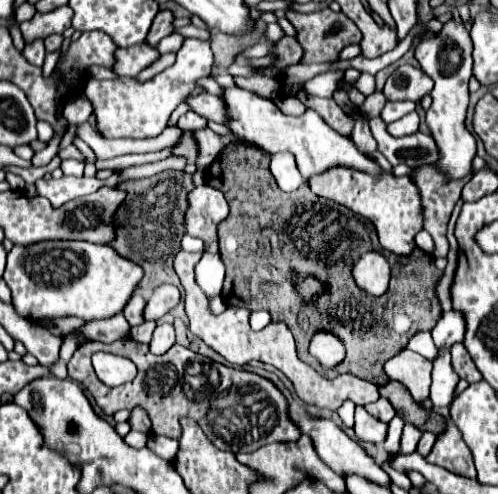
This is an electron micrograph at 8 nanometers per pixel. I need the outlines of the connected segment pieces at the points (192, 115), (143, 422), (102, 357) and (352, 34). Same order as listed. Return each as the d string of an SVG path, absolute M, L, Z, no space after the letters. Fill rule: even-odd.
M186 112L180 120L178 120L178 128L180 130L184 130L184 132L188 132L188 130L200 130L200 128L206 128L206 120L202 118L202 116L198 116L196 112Z
M134 408L132 416L130 416L130 428L132 430L140 430L140 432L150 432L150 418L146 416L146 412L142 408Z
M98 354L95 361L96 364L93 365L95 373L106 386L120 386L136 376L136 366L126 358L112 354Z
M330 8L310 14L288 10L286 18L296 28L296 40L304 48L304 56L300 60L304 64L338 62L338 54L346 44L358 44L362 40L358 26L342 12L332 12ZM336 22L342 22L344 30L338 34L328 34Z

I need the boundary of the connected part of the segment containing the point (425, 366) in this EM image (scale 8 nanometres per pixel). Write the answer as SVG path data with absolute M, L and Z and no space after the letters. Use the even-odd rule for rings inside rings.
M402 350L384 364L384 370L392 380L404 382L406 388L410 388L410 394L416 398L416 402L422 400L420 402L422 408L430 408L430 402L426 398L430 390L430 372L432 372L430 360L426 360L416 352Z

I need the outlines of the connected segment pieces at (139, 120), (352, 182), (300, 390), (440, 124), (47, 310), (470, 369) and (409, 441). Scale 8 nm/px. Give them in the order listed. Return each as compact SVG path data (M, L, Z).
M186 38L178 50L176 64L160 72L148 82L138 82L130 76L118 76L114 80L96 80L86 82L86 96L94 108L96 126L106 138L154 138L166 128L166 120L176 110L176 106L188 96L196 80L210 76L214 56L210 42L198 38Z
M336 166L330 168L328 172L312 176L312 180L308 180L308 186L314 194L326 200L334 200L374 222L380 236L380 244L386 250L406 256L416 248L414 236L422 230L422 206L420 206L420 194L408 176L394 176L394 174L368 176L368 172L356 172L352 168Z
M206 248L202 252L194 252L194 254L180 250L174 256L174 270L176 270L176 274L178 274L178 278L180 278L180 282L186 290L184 308L186 308L186 316L188 316L188 328L194 336L204 340L206 346L210 346L214 352L224 356L234 366L244 366L250 360L258 360L258 362L264 362L264 364L270 364L270 366L278 368L294 384L294 390L296 390L298 398L304 400L306 404L338 410L344 400L352 400L356 406L366 406L366 404L380 398L378 386L372 384L372 382L366 382L366 380L362 380L358 376L352 376L352 374L340 374L340 376L328 380L328 378L320 376L314 368L304 364L296 356L296 346L294 346L292 332L288 332L288 326L282 324L282 322L272 322L266 328L262 328L260 332L254 332L248 324L250 310L246 310L246 308L228 306L224 314L218 314L218 316L212 314L210 308L208 308L208 300L206 300L204 292L198 288L198 284L194 280L194 266L202 258L204 252L206 252Z
M444 22L440 34L432 38L422 38L414 48L414 58L420 68L434 80L430 92L432 106L426 112L426 124L440 150L440 160L436 166L448 178L464 178L472 172L472 158L476 156L476 138L466 130L466 108L468 108L468 80L472 76L472 40L462 22Z
M44 240L28 246L14 246L8 252L8 262L4 270L4 280L12 290L12 304L16 312L24 318L52 320L64 316L78 316L84 320L102 320L120 314L132 296L134 288L142 280L142 268L116 252L106 244L92 242L72 242L72 240Z
M464 344L452 346L452 364L454 364L454 370L458 372L458 376L468 380L469 384L482 378L480 372L476 372L476 366L472 364L472 358L468 356L468 350L464 348Z
M406 424L404 432L402 432L402 454L412 454L416 450L420 436L422 436L422 432L416 426Z

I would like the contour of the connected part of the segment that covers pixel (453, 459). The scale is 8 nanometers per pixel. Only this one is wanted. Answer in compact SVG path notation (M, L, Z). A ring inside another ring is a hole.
M448 422L446 430L436 438L436 444L434 444L432 452L426 456L426 460L430 464L442 466L458 476L476 478L472 454L460 436L460 430L452 422Z

